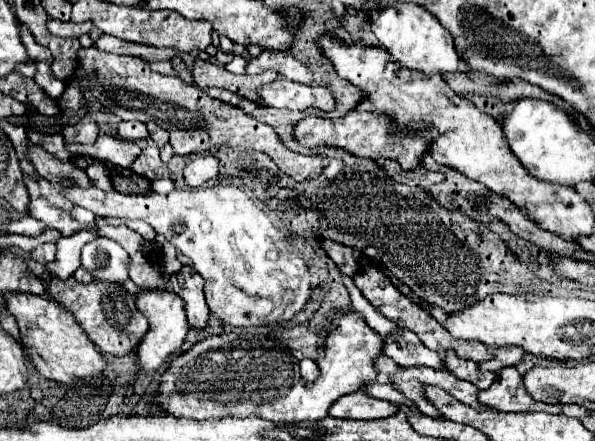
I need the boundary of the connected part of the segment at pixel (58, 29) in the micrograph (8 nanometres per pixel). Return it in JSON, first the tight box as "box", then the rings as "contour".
{"box":[47,19,93,37],"contour":[[[49,19],[47,21],[47,29],[51,35],[57,35],[57,37],[79,37],[83,33],[89,33],[93,25],[89,21],[85,23],[73,23],[73,21],[57,21],[57,19]]]}

